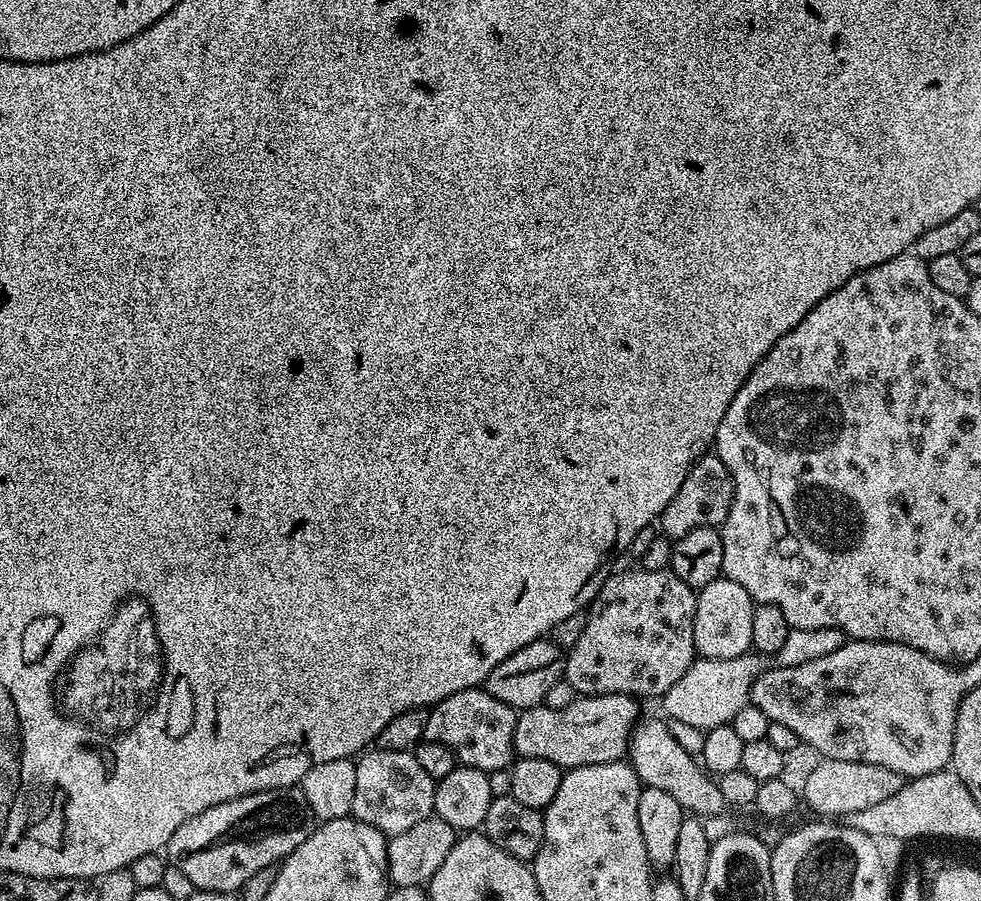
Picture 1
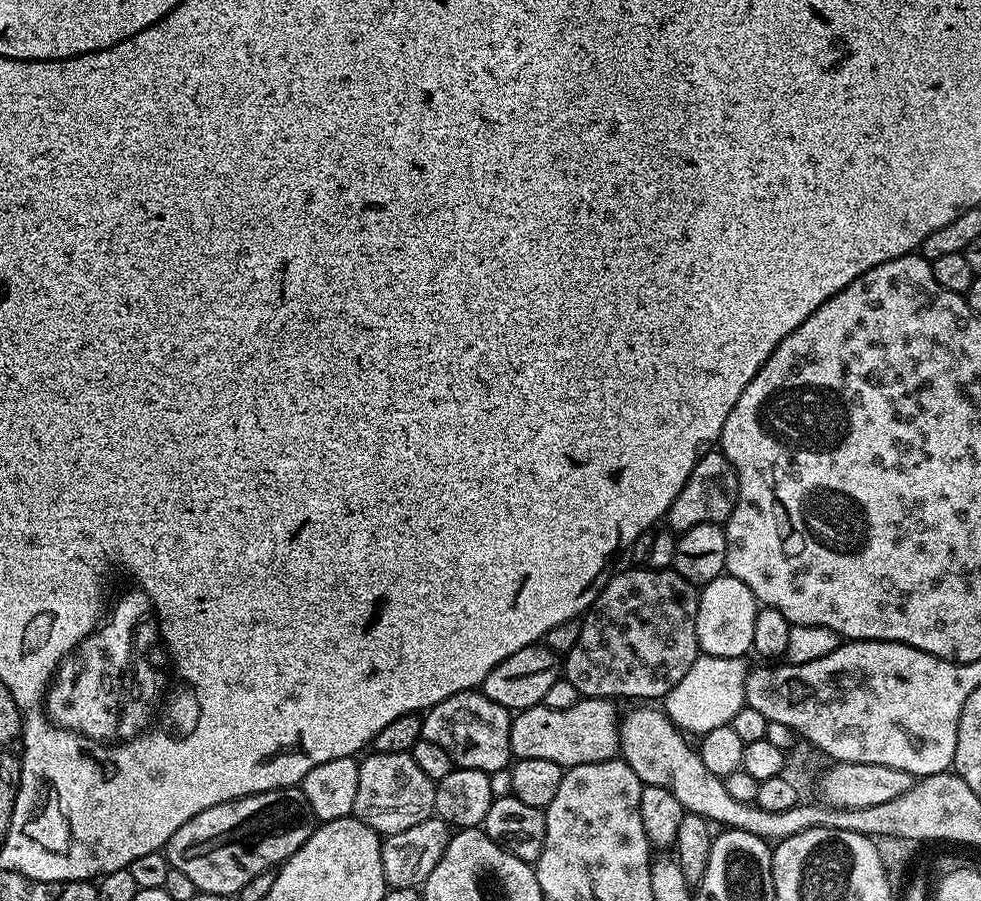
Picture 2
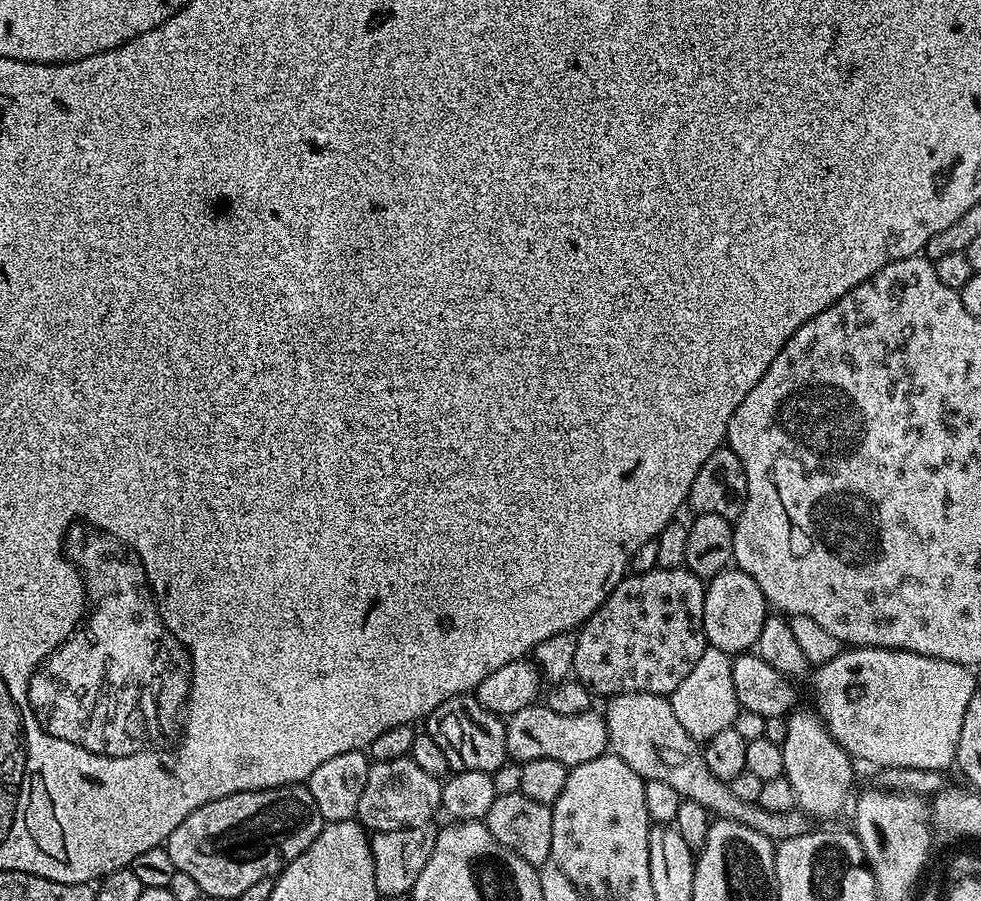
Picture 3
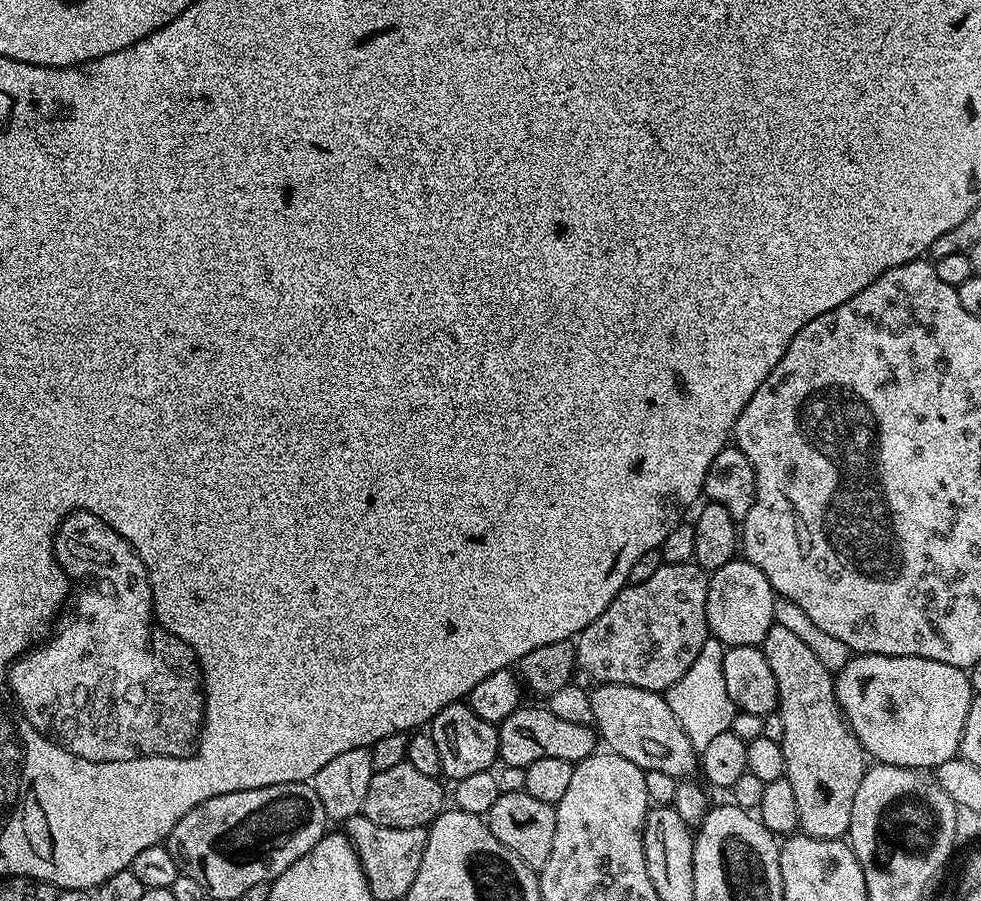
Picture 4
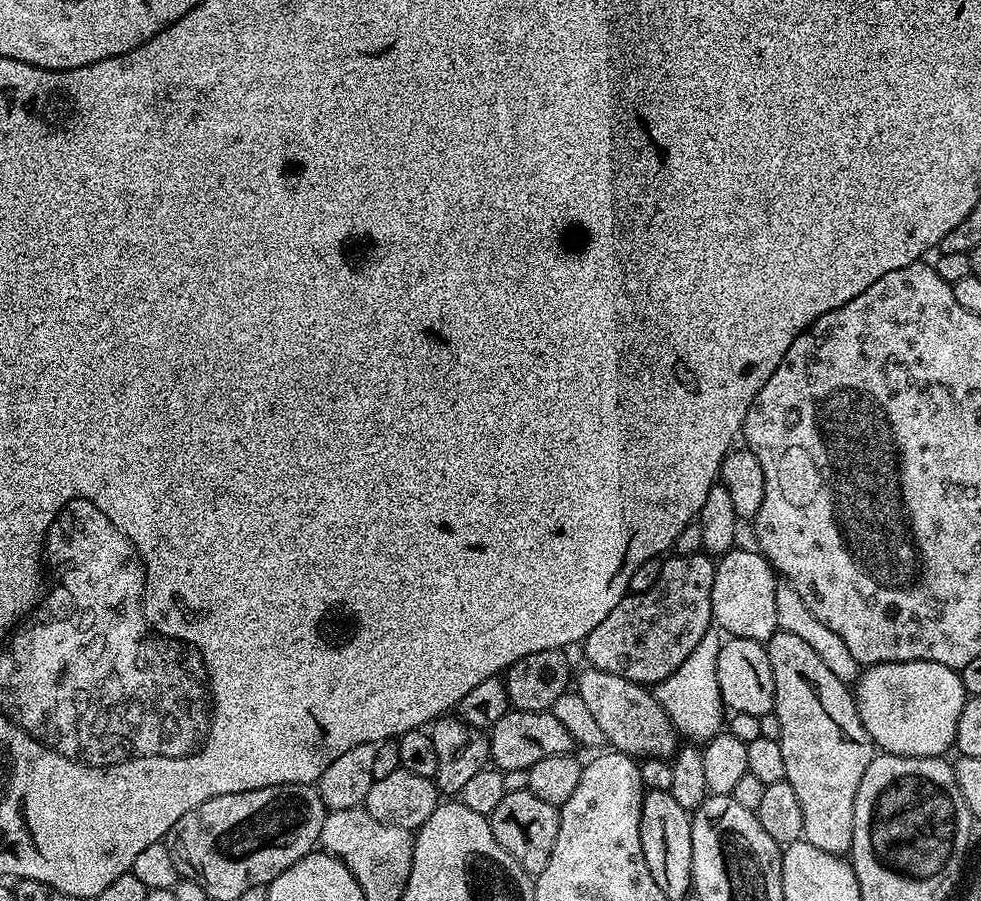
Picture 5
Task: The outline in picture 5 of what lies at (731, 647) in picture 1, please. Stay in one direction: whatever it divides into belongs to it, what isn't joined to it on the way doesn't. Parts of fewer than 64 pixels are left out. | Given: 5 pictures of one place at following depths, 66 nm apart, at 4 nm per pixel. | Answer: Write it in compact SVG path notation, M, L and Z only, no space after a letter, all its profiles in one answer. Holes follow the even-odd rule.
M737 546L715 561L712 618L715 627L729 637L767 642L782 624L780 607L774 602L778 576L767 558L749 548Z

